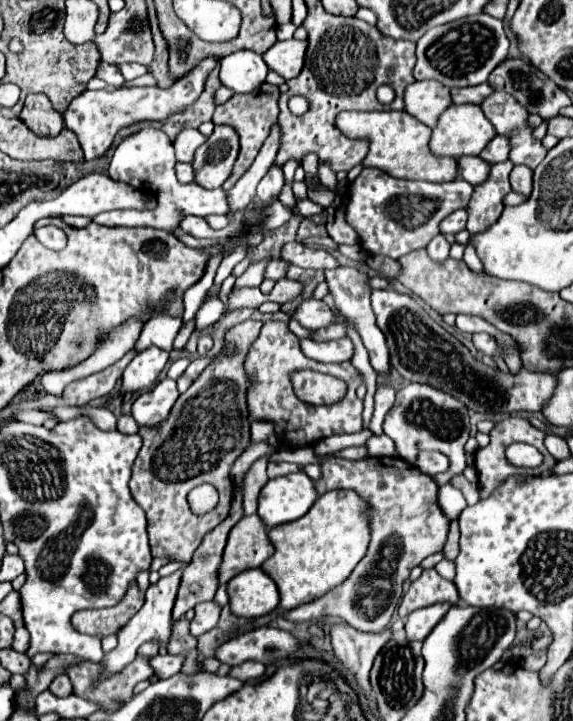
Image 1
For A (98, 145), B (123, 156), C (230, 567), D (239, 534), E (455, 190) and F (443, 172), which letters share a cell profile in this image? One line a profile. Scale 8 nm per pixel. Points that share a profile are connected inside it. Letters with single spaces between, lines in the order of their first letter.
A
B
C D
E
F

